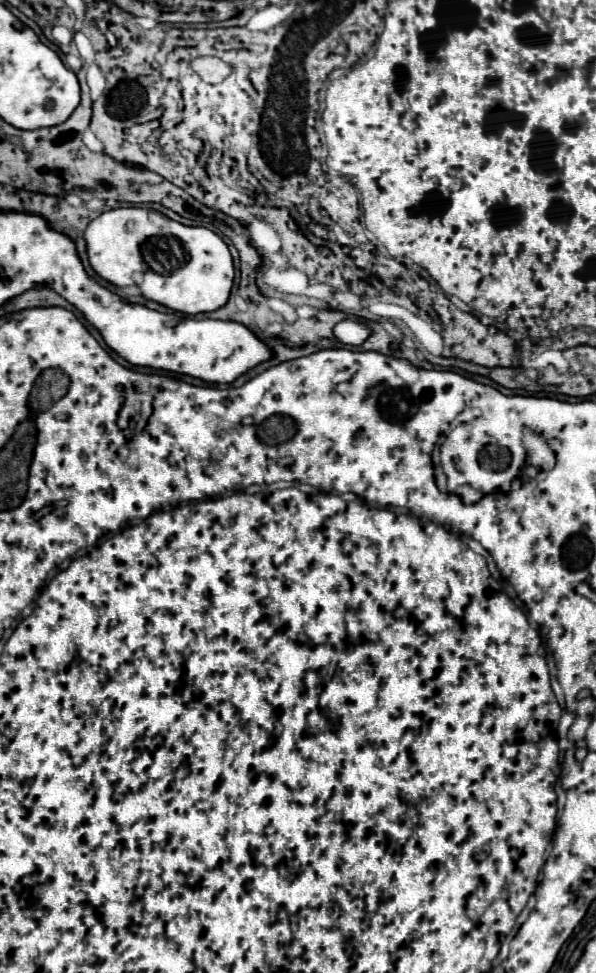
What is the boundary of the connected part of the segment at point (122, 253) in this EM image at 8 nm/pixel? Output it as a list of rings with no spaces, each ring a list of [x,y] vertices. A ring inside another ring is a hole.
[[[128,207],[110,209],[86,227],[88,259],[106,281],[128,287],[138,285],[146,299],[188,315],[216,311],[226,305],[234,285],[234,263],[228,245],[206,227],[182,225],[162,213]]]

